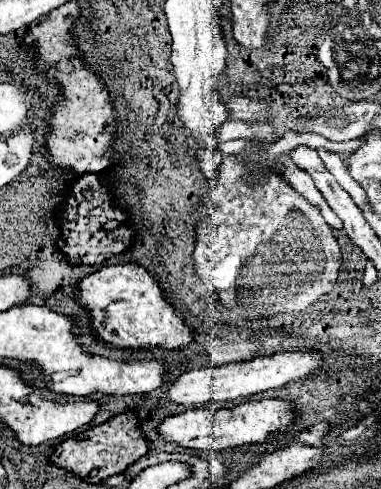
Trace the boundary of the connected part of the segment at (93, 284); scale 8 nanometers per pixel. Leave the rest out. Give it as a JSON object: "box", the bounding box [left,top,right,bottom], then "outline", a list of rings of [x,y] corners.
{"box":[77,261,195,349],"outline":[[[133,261],[121,265],[107,265],[79,281],[77,299],[89,309],[91,325],[97,339],[113,347],[177,349],[181,345],[189,345],[195,339],[195,329],[189,327],[183,315],[165,299],[155,275],[151,275],[145,267]]]}

